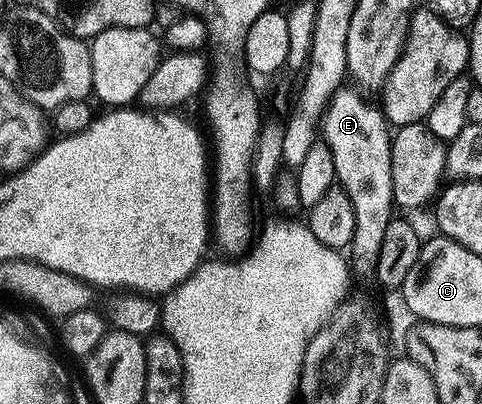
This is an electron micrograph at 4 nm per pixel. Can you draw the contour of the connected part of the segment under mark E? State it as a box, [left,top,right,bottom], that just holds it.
[319,87,394,274]

